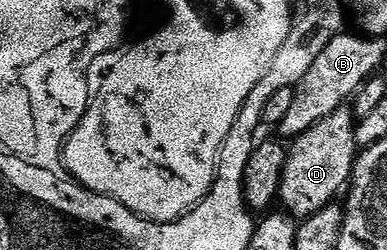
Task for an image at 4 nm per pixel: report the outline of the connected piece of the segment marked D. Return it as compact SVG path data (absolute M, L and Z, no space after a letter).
M345 107L335 110L327 115L327 119L315 123L315 127L308 129L302 137L296 138L288 146L288 151L279 201L280 204L285 204L283 209L286 214L304 219L323 211L323 207L334 204L350 184L353 163L359 152L355 139L354 114Z

